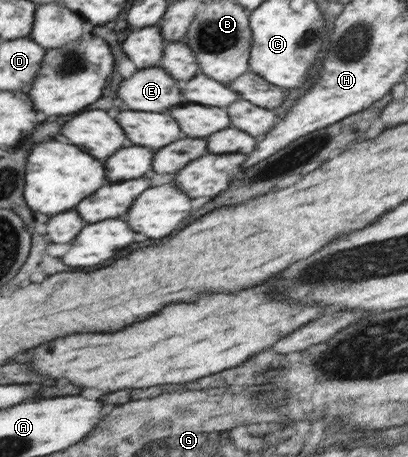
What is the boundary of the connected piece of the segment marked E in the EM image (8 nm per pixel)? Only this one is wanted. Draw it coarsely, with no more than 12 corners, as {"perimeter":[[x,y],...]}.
{"perimeter":[[166,69],[139,70],[119,98],[137,112],[181,104]]}

